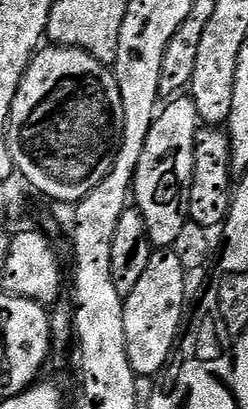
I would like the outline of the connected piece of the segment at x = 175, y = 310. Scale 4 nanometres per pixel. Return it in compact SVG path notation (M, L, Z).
M157 248L138 287L134 287L134 291L124 298L126 355L130 355L130 367L137 377L155 378L159 375L172 357L172 348L175 345L177 348L181 340L182 326L185 324L184 300L188 297L188 281L184 277L187 277L186 271L178 255L167 248Z

